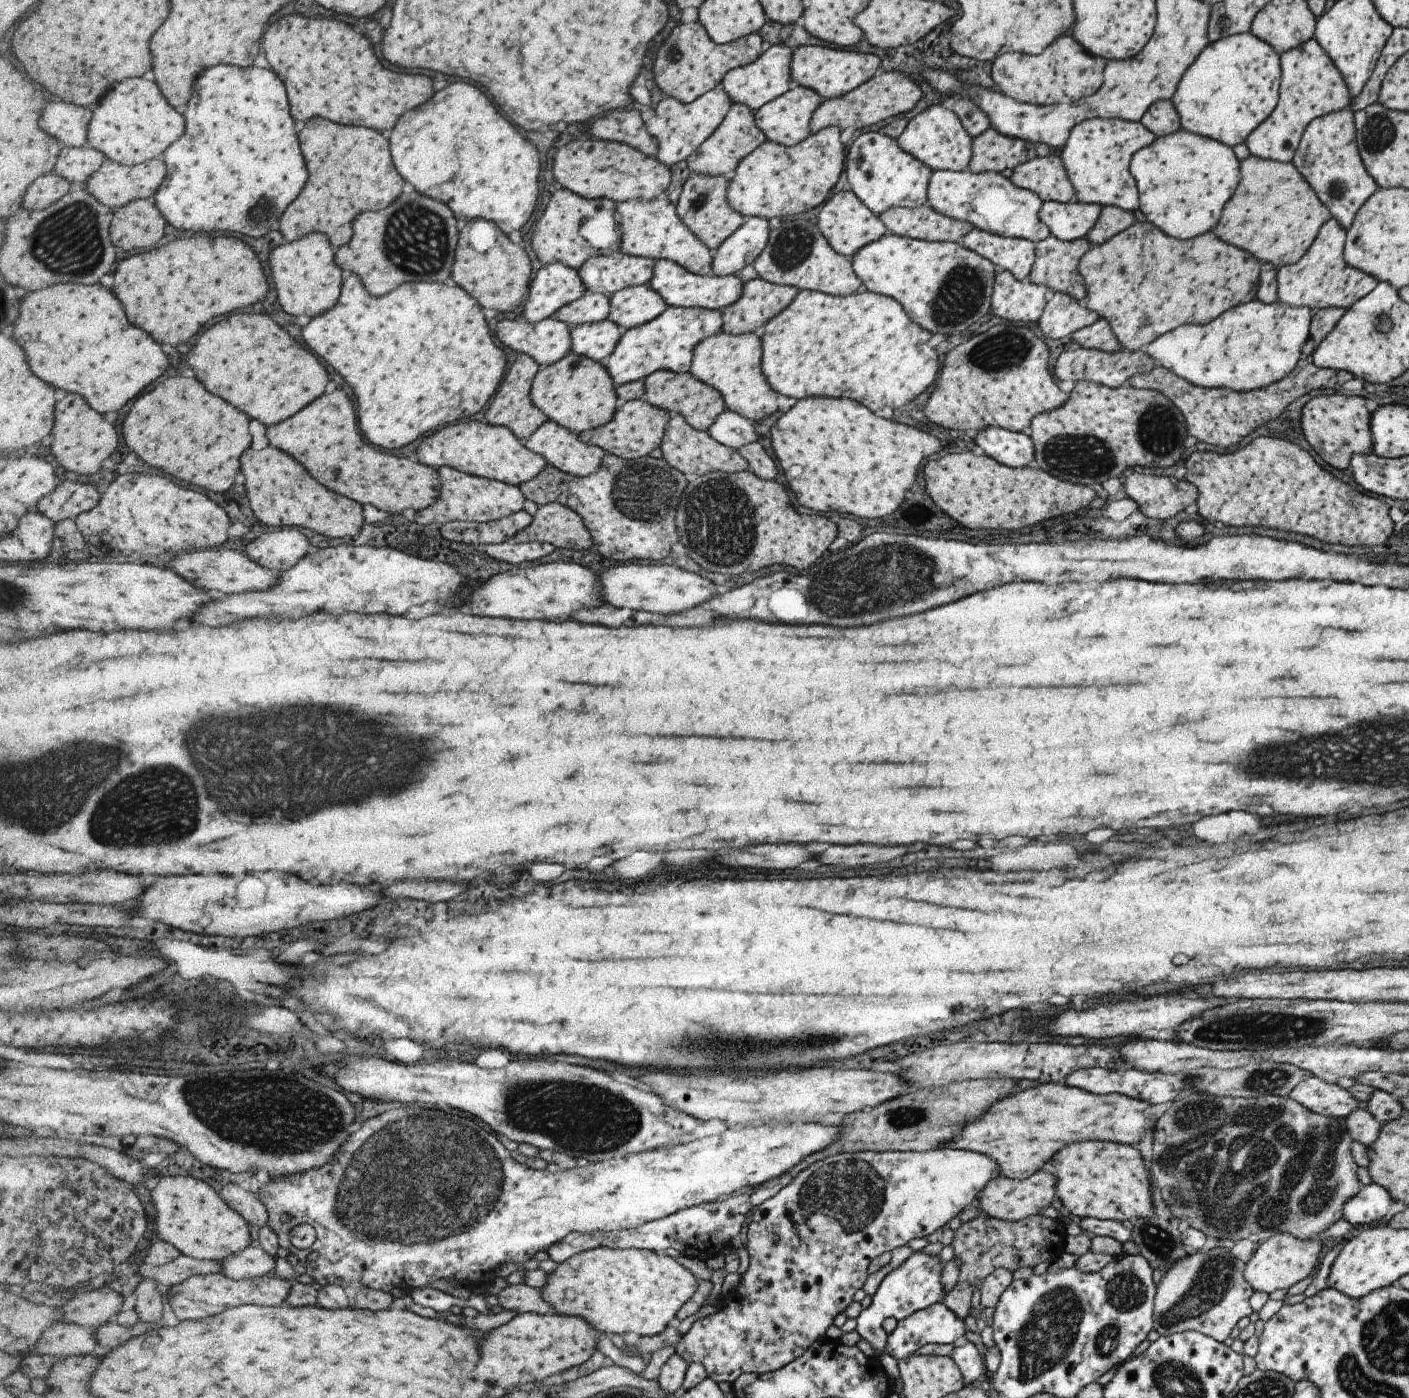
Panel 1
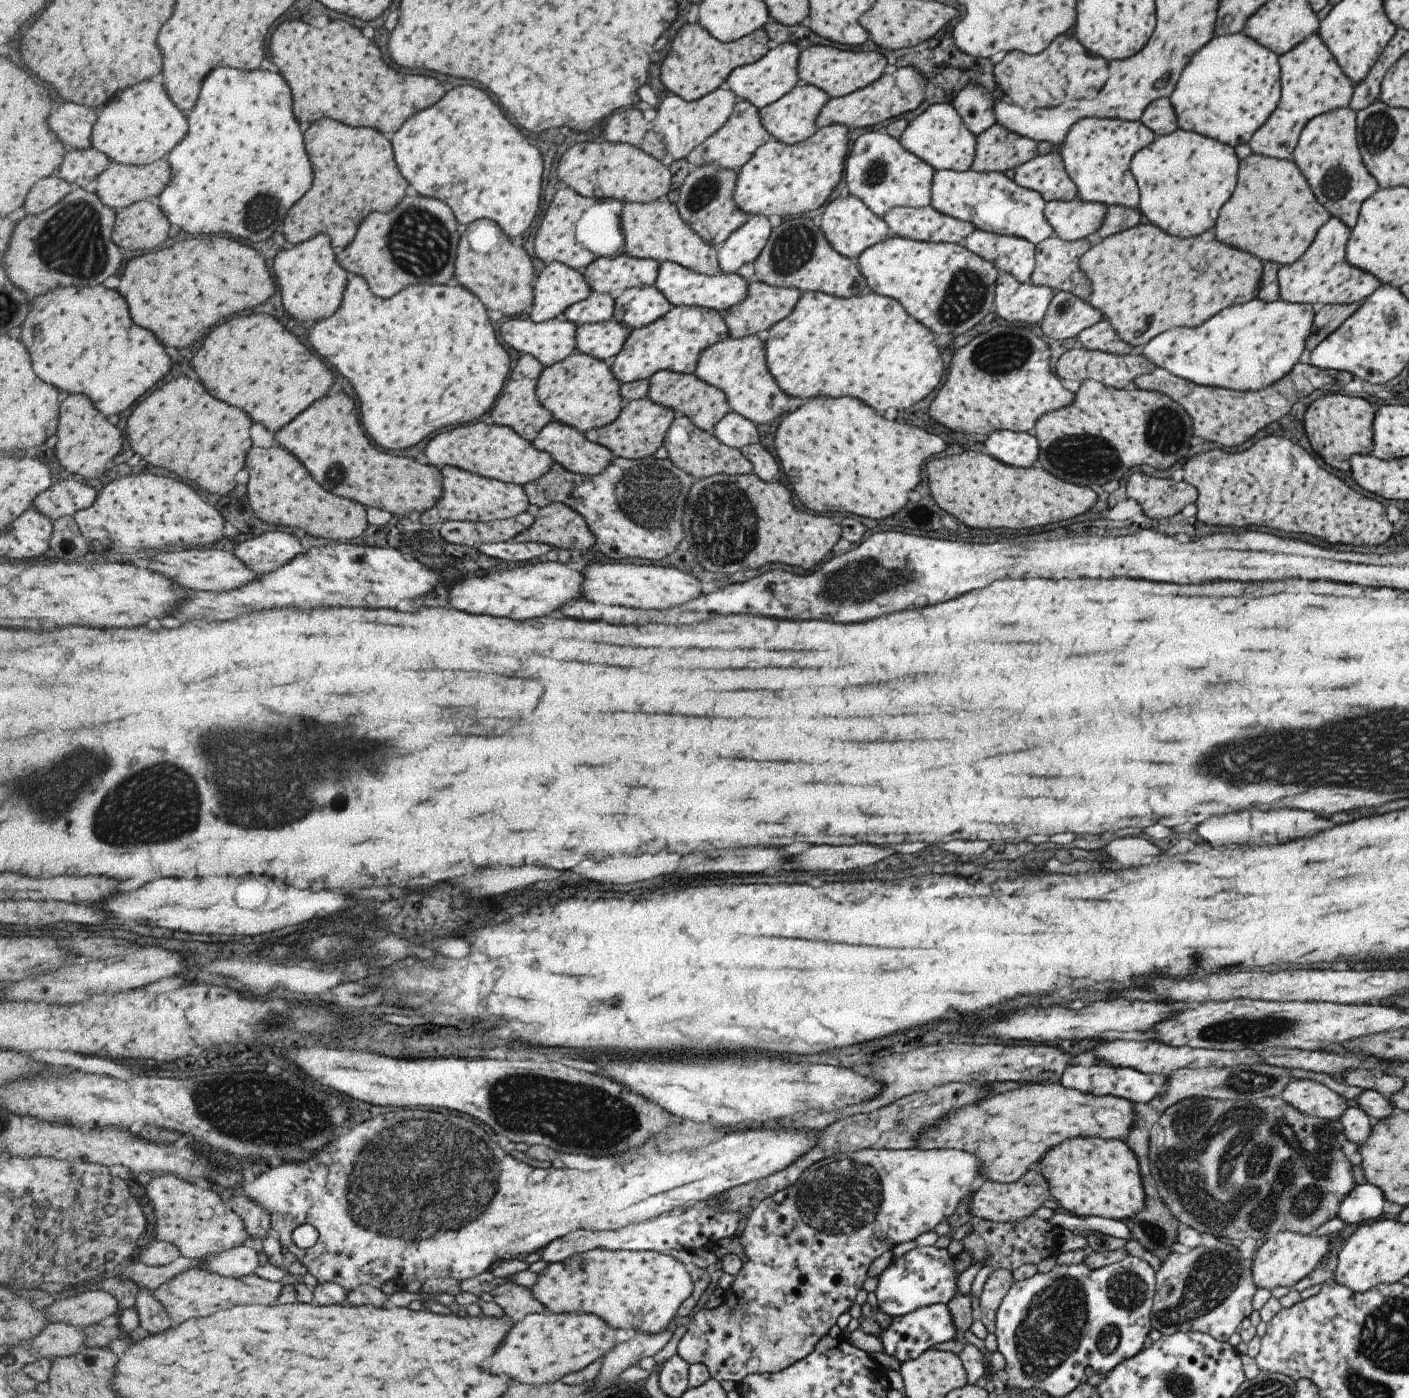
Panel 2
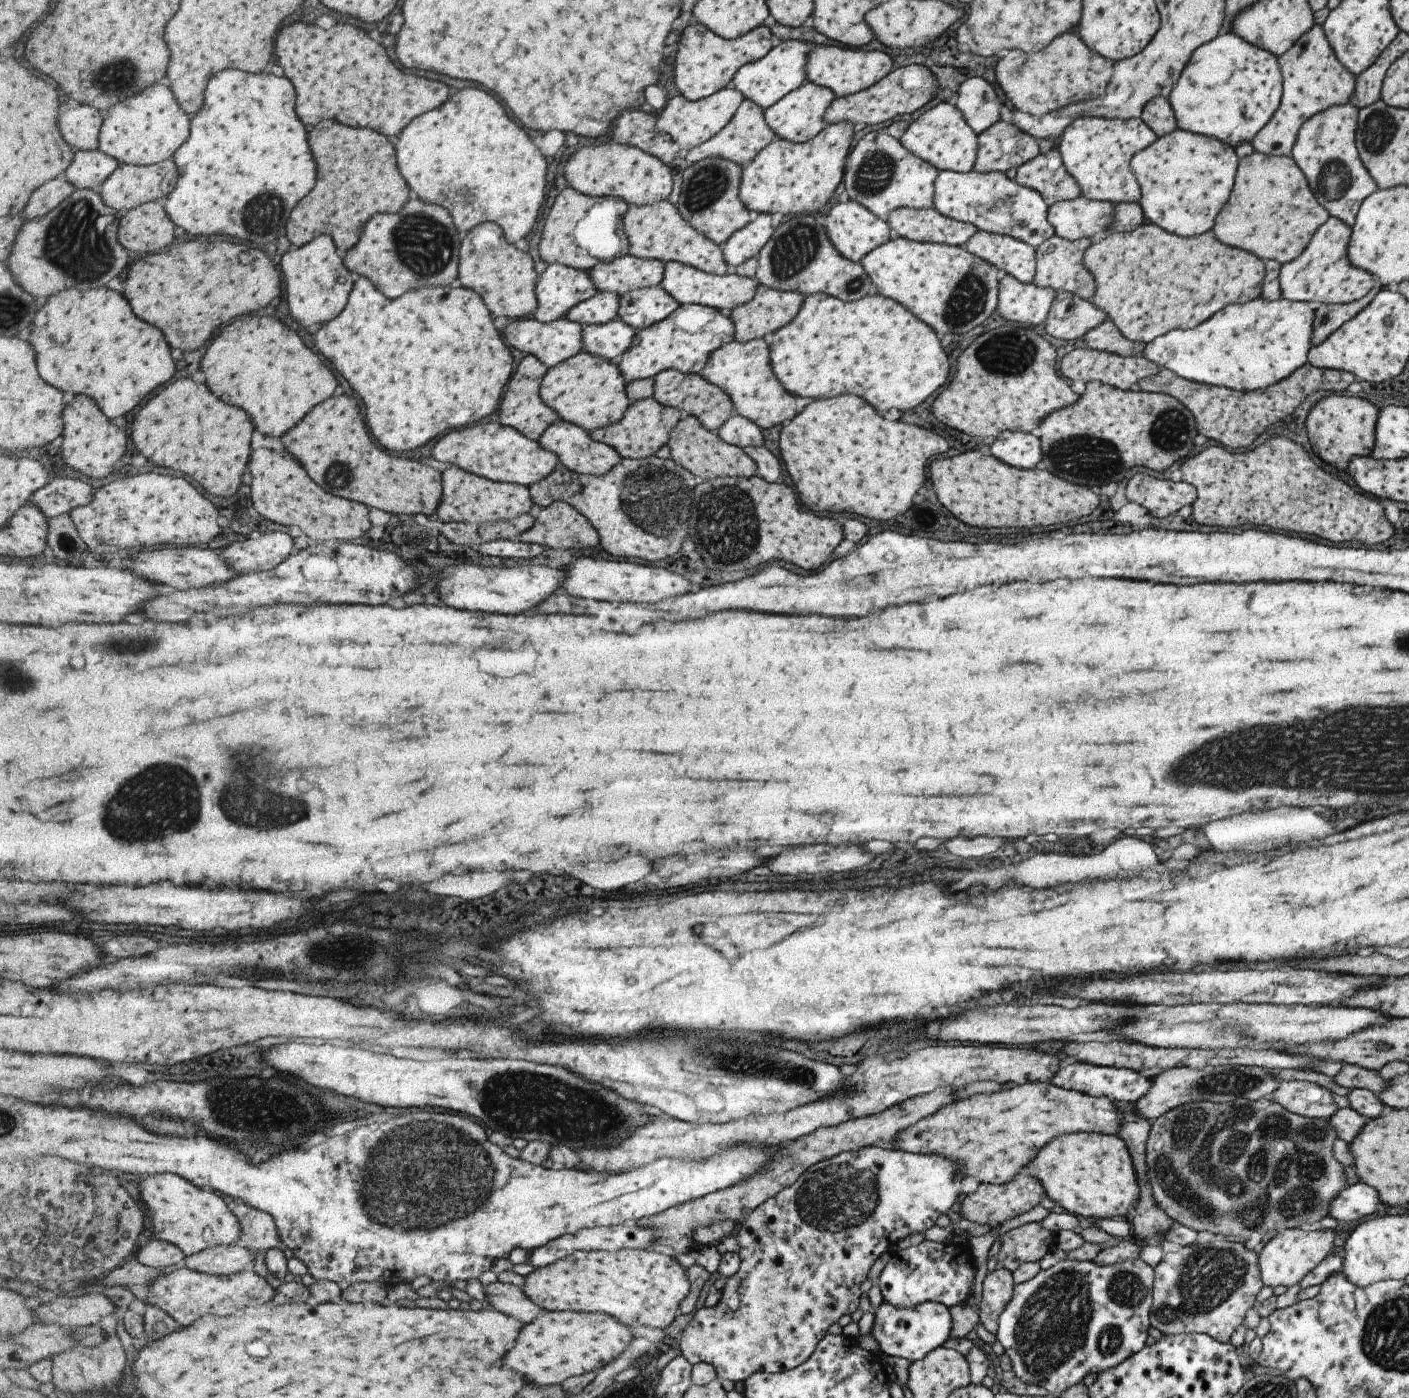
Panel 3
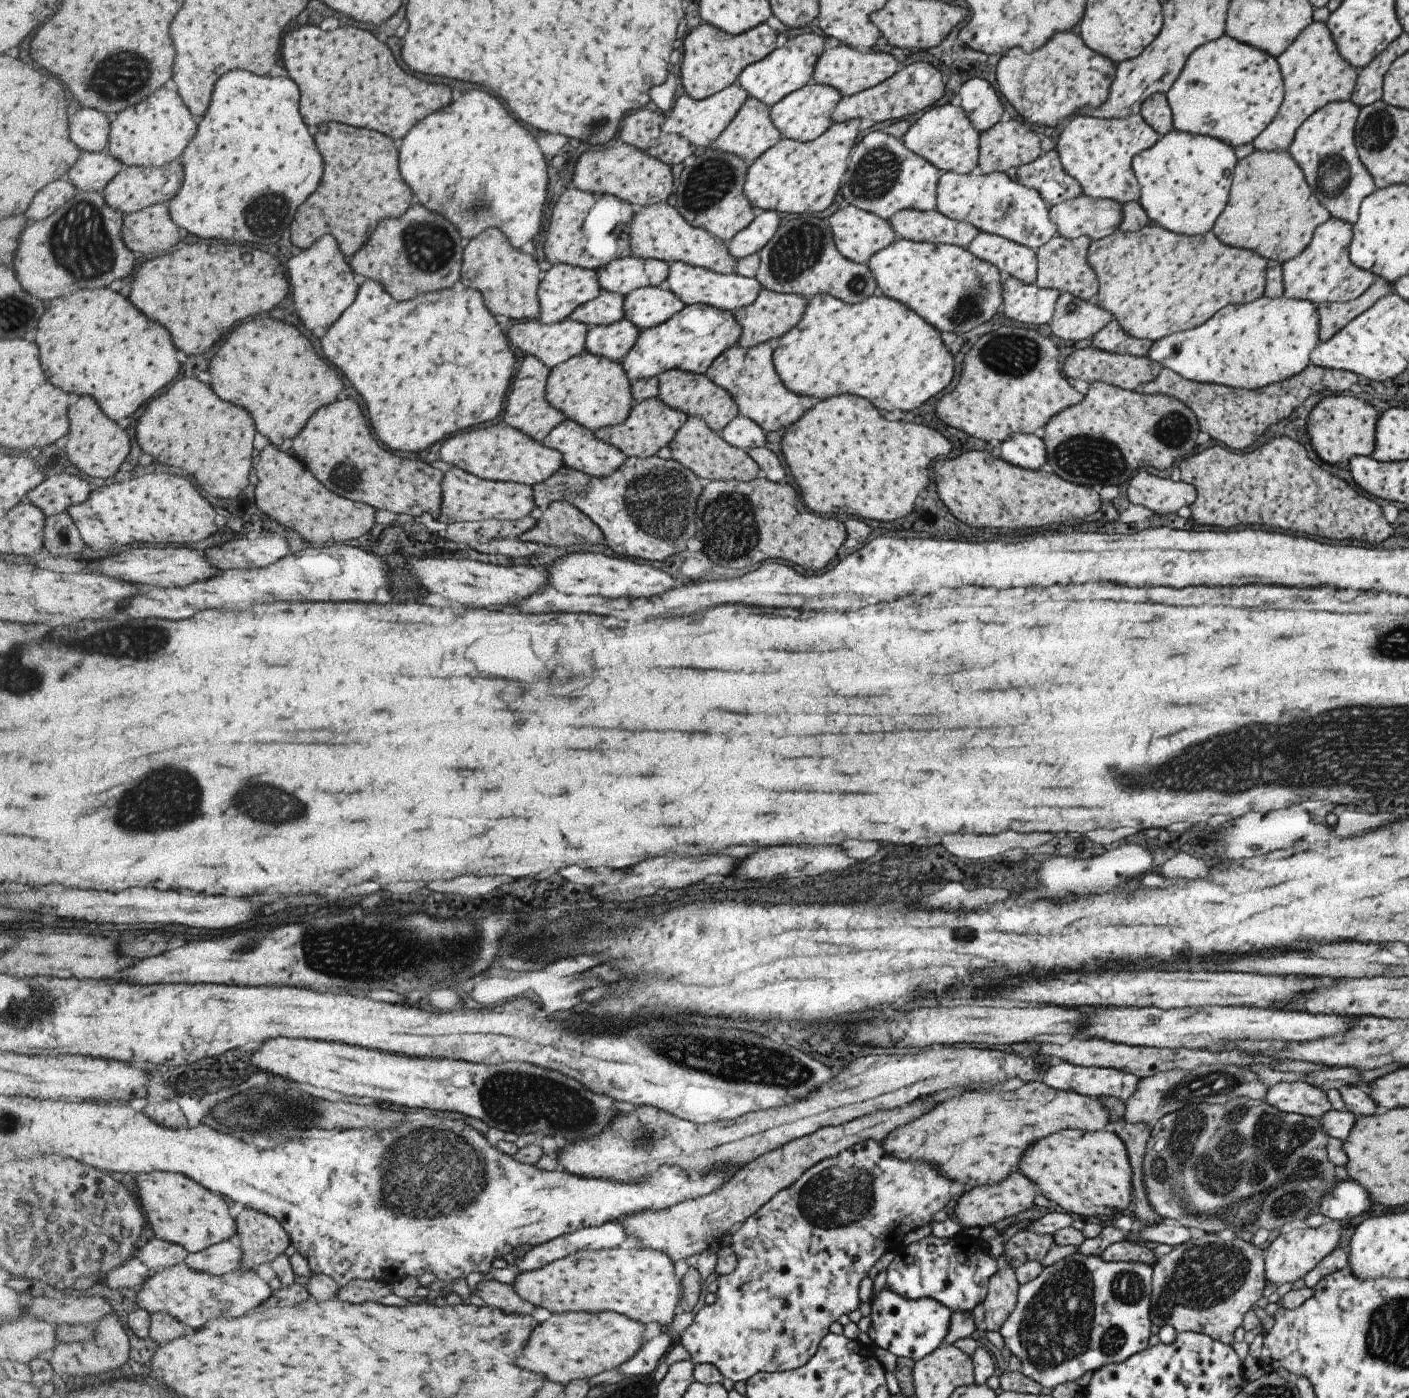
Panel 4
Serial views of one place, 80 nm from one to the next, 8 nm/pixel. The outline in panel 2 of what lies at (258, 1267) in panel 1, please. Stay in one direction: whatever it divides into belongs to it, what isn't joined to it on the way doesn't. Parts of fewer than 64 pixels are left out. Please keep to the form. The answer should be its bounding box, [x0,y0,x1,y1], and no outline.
[202,1244,263,1278]

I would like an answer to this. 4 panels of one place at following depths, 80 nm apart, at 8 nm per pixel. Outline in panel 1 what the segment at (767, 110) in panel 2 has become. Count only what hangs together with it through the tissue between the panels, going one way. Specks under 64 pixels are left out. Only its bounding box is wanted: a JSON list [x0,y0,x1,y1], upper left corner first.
[754,84,823,146]

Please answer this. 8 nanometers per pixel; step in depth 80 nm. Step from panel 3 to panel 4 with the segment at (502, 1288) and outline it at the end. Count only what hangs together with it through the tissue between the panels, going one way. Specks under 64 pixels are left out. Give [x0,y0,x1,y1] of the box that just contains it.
[476,1279,537,1316]

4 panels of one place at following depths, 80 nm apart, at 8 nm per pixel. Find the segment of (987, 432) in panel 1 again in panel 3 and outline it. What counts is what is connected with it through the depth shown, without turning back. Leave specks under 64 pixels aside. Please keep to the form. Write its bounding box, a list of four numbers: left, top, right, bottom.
[989,431,1042,469]

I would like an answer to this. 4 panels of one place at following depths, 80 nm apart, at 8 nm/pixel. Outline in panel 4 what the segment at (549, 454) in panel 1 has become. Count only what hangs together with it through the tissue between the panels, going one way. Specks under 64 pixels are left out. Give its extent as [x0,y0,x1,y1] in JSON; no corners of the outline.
[543,419,627,477]

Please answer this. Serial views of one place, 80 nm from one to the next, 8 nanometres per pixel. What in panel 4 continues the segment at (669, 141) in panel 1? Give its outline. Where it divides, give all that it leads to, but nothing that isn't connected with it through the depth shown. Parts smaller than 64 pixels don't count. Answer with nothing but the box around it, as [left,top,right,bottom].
[662,82,748,148]

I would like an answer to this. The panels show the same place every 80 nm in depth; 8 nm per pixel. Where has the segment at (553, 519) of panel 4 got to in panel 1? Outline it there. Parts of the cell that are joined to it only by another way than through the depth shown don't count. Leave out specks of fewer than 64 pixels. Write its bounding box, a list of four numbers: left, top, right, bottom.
[515,503,593,550]

